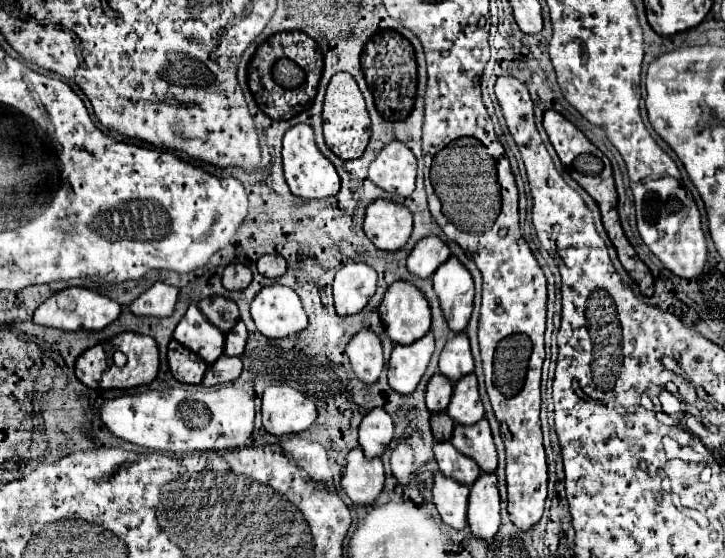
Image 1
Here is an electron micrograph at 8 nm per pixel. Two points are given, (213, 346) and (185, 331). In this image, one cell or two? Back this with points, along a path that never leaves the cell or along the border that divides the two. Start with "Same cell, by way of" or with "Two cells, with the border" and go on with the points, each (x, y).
Same cell, by way of (202, 338)

